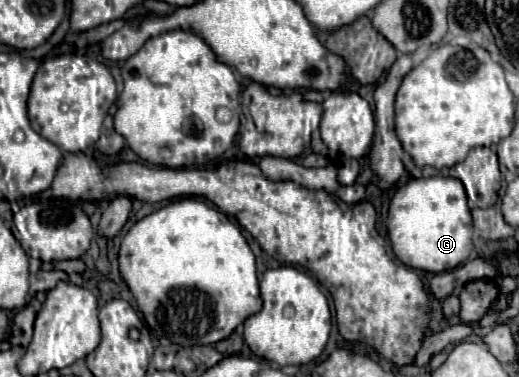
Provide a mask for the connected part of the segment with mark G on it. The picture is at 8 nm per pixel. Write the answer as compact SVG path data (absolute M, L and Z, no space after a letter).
M412 178L400 186L390 200L386 228L395 257L410 268L446 272L462 264L472 252L472 214L458 178Z

